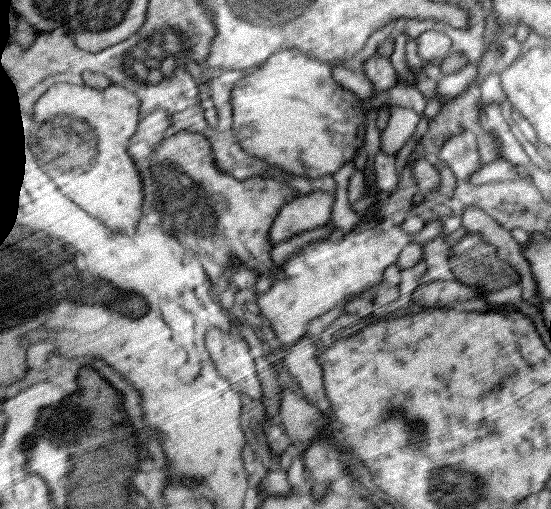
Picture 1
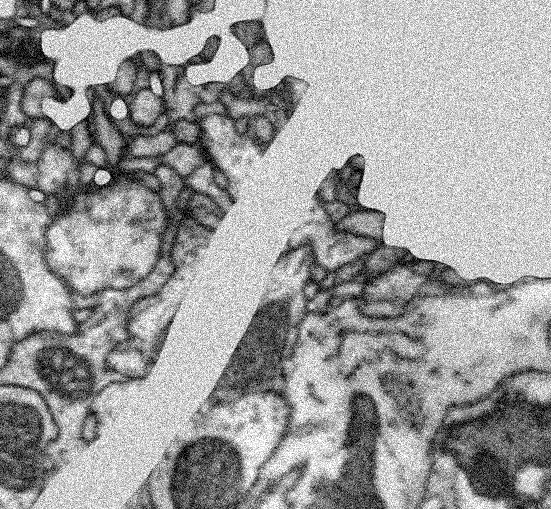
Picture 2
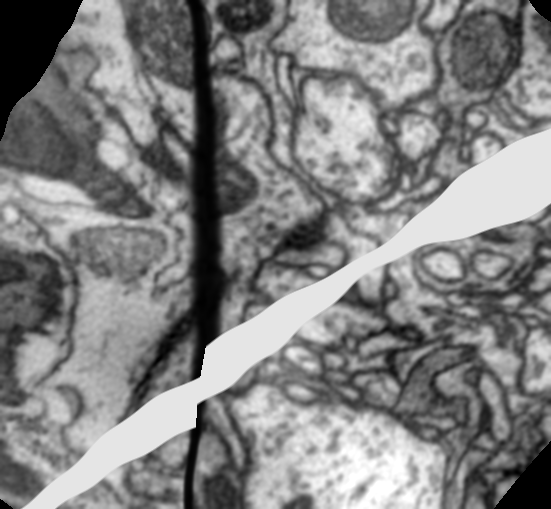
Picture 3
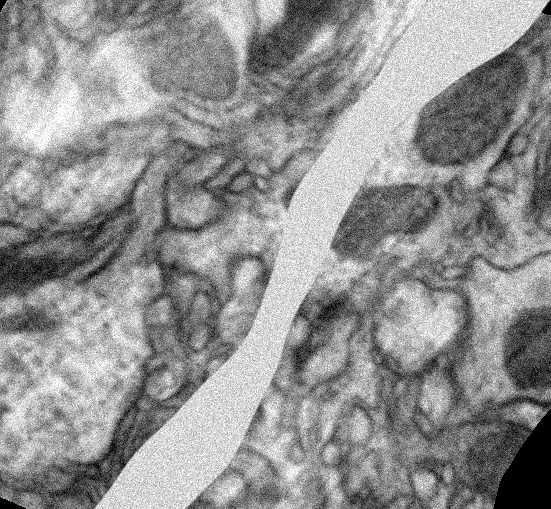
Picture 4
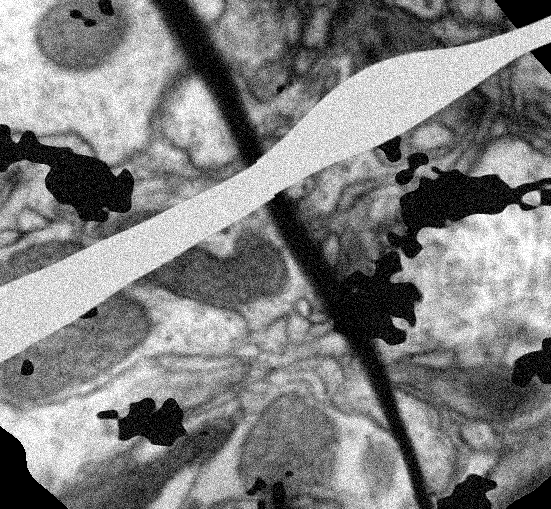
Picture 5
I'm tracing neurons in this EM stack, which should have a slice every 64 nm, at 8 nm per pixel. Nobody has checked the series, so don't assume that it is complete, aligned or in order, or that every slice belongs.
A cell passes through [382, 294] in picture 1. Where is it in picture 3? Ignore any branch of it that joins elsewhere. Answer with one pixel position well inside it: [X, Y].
[332, 360]

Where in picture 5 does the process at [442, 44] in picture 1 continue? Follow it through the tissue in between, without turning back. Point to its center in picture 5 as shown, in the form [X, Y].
[203, 8]

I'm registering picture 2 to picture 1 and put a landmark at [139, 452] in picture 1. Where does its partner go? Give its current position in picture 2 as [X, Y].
[503, 388]

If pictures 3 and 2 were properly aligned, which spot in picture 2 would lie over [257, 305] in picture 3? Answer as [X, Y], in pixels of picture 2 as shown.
[326, 214]

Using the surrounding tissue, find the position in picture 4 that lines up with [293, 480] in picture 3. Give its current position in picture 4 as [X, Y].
[73, 311]

